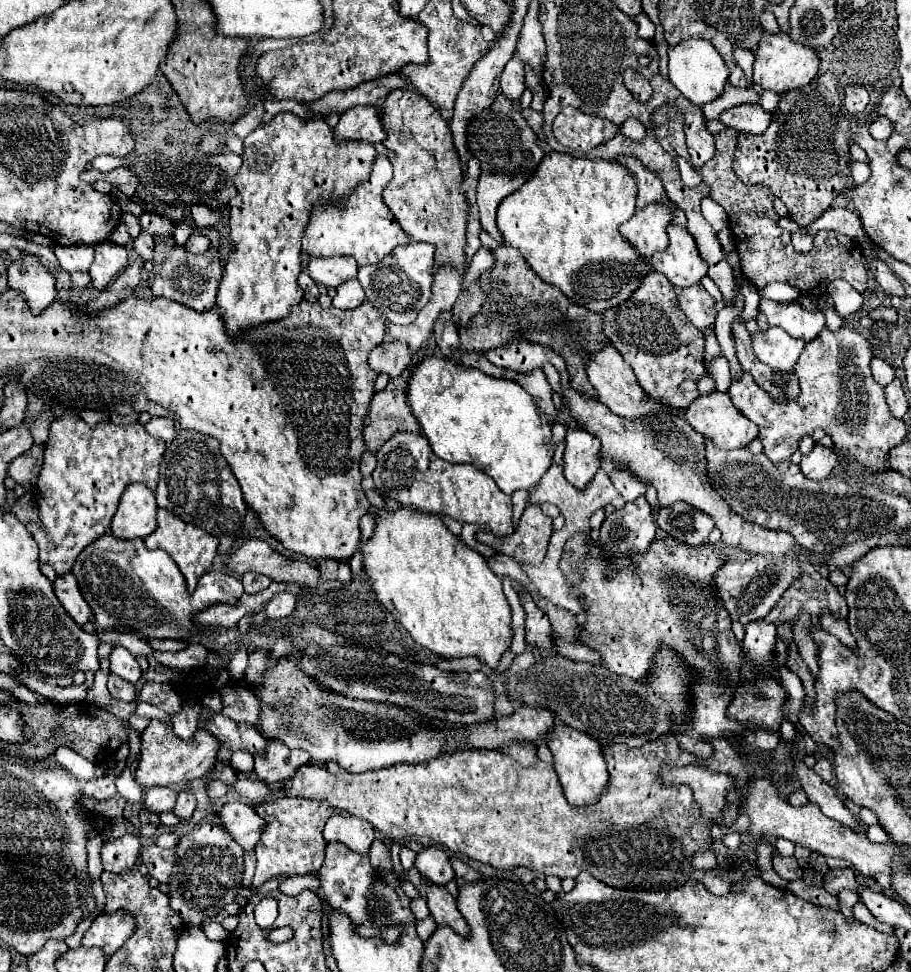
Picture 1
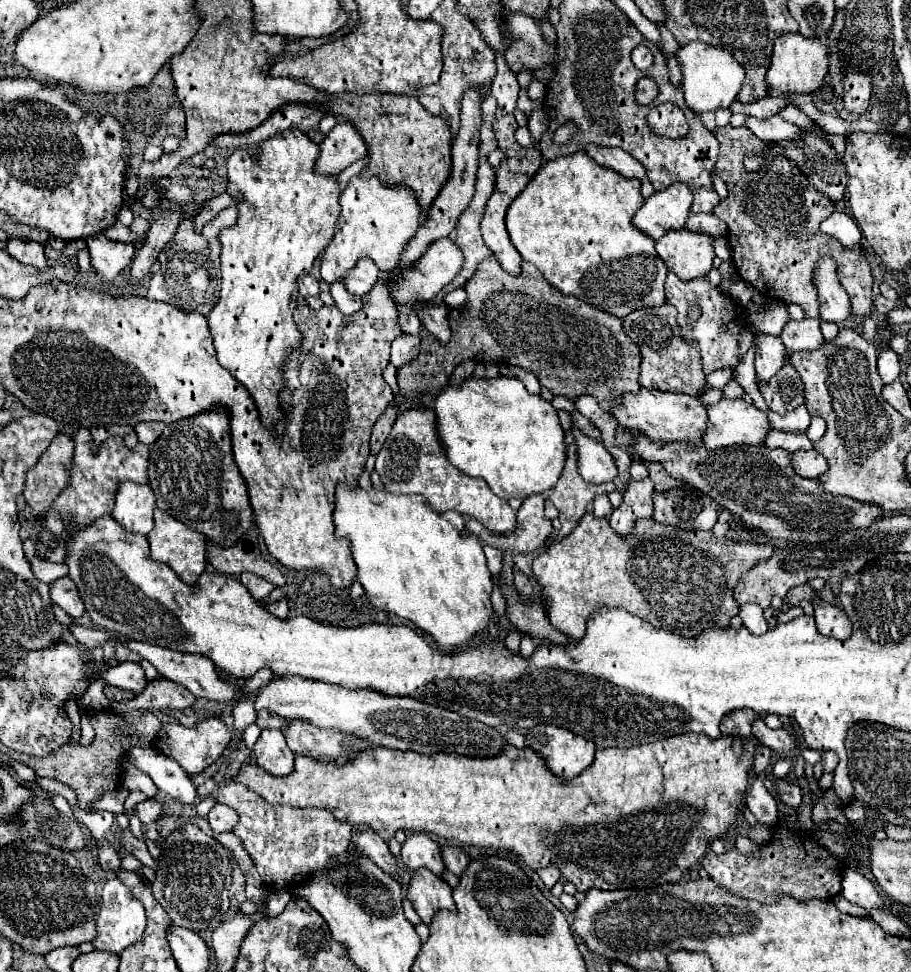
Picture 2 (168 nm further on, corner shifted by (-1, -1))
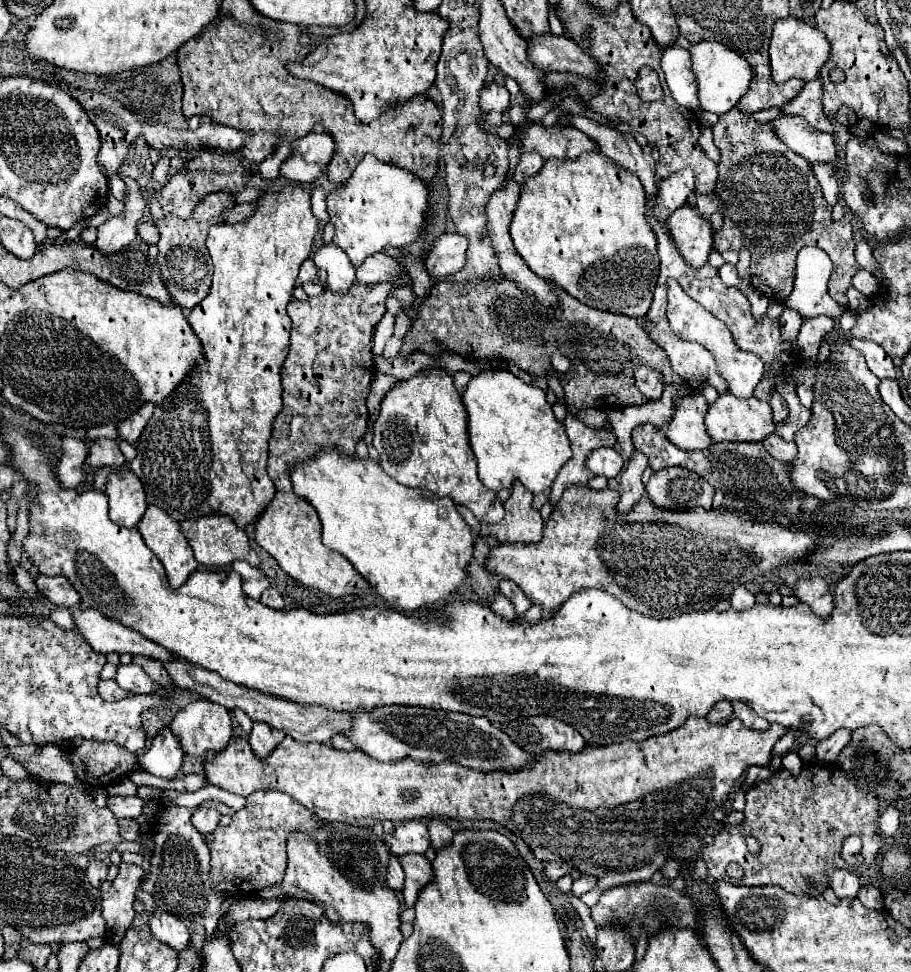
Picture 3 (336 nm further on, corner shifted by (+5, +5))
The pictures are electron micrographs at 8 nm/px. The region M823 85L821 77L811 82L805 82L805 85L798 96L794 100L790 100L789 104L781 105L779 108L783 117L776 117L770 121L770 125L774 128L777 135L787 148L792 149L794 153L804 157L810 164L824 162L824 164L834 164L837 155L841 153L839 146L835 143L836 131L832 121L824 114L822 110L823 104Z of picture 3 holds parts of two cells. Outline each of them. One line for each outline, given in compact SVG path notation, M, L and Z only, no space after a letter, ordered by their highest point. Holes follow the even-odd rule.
M821 77L811 82L805 82L805 85L794 100L789 104L781 105L779 108L784 115L798 115L808 121L814 129L826 132L835 137L836 131L832 121L824 114L823 104L823 85Z
M798 115L776 117L769 124L787 148L807 159L810 164L834 164L837 155L841 153L834 136L814 129L806 119Z

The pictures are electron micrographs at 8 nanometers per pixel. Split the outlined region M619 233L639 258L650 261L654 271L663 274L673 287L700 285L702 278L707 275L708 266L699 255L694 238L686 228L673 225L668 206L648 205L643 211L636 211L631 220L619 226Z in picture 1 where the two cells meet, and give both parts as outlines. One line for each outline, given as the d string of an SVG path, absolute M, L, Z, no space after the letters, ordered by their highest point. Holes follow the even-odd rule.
M648 205L643 211L636 211L631 220L619 226L619 233L627 240L643 261L650 261L653 254L667 249L666 228L672 223L672 212L668 206Z
M673 223L667 226L666 231L667 249L653 254L650 260L654 271L663 274L673 287L700 285L702 278L707 275L708 266L699 255L691 233Z

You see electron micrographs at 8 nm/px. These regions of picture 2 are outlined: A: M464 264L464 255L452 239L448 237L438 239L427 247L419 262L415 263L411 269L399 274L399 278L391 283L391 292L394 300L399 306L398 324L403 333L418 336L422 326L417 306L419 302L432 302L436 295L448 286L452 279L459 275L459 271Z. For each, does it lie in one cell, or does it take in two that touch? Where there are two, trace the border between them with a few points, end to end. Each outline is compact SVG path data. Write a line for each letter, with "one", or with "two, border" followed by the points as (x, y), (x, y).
A: one

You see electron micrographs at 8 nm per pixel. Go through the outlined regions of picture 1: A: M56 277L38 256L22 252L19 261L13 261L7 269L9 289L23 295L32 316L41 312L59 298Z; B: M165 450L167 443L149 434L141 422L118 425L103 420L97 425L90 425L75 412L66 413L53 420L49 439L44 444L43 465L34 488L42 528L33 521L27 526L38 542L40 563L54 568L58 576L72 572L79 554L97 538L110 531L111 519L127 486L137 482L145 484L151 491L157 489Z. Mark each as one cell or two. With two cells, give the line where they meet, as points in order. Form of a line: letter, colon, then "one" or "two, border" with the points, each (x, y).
A: one
B: one

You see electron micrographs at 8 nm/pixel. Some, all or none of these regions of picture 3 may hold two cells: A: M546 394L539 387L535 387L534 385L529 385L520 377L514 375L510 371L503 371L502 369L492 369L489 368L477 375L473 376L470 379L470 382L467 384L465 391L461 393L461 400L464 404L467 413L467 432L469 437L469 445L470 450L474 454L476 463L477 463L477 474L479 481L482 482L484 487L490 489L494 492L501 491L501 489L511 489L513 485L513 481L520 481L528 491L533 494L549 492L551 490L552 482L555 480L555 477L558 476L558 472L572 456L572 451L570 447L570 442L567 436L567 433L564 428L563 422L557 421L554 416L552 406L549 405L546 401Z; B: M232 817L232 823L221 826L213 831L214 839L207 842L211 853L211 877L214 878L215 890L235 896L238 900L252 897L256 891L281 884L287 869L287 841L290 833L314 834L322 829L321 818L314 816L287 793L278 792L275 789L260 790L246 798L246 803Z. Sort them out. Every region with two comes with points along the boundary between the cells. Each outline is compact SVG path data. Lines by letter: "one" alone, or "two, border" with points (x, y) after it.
A: one
B: one

